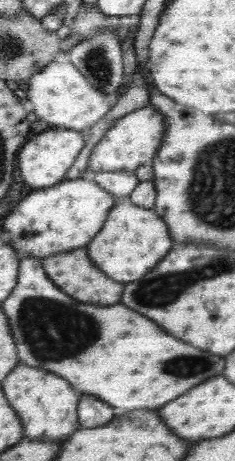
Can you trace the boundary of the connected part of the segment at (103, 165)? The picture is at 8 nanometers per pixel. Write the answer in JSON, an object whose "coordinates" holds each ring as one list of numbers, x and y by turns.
{"coordinates":[[145,105,118,118,118,121,106,132,104,139,96,145,86,173,83,178,88,181,94,179,94,173,103,171,133,171,138,166,148,166,156,157,157,147,161,145,165,123,155,107]]}

